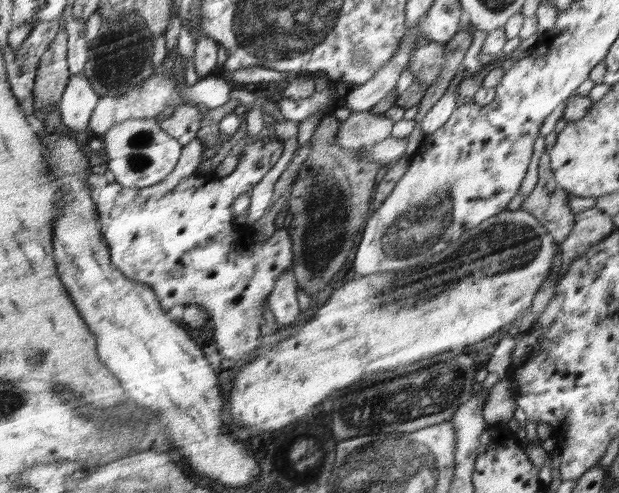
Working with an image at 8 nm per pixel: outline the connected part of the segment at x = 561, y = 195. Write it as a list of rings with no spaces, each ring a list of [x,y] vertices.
[[[543,153],[539,158],[537,184],[528,198],[525,198],[523,208],[532,213],[558,243],[568,237],[575,224],[574,212],[568,204],[568,194],[555,180],[549,153]]]

